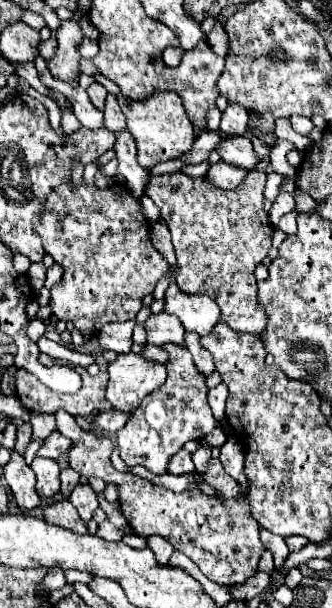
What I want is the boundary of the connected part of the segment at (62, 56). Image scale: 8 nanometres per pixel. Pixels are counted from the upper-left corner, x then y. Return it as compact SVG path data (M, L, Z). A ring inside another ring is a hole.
M70 19L64 21L64 25L56 31L56 53L50 61L46 61L46 67L54 79L66 81L72 87L78 87L78 79L82 75L80 71L80 43L84 35L78 27L78 21Z

